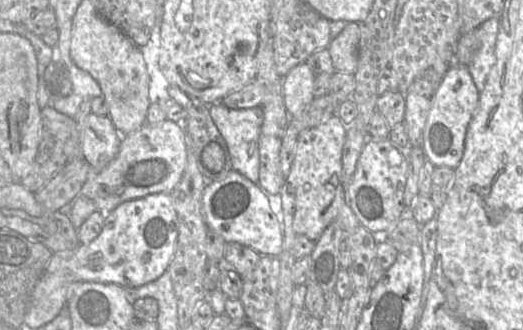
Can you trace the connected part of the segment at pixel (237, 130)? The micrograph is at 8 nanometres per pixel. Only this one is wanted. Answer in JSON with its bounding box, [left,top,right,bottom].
[210,100,263,186]

